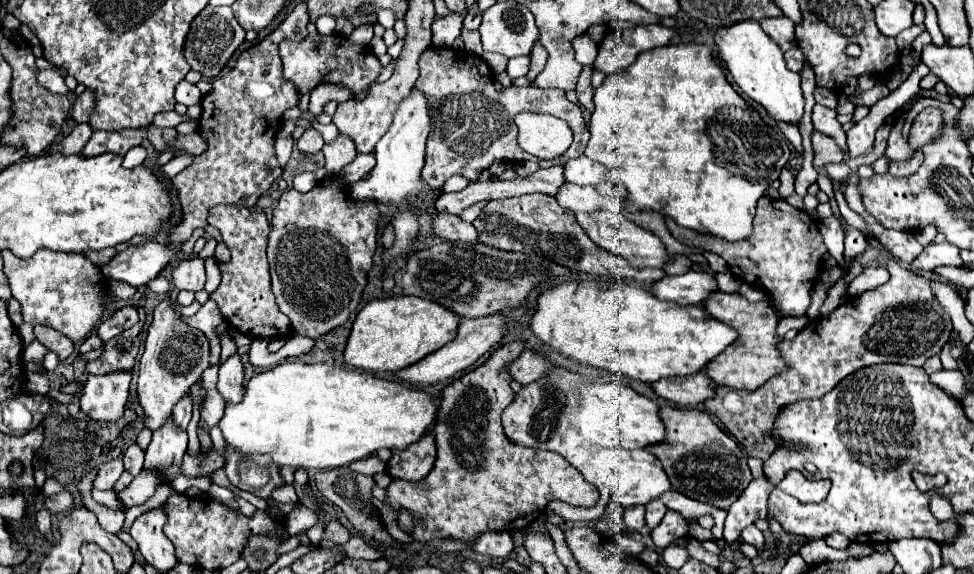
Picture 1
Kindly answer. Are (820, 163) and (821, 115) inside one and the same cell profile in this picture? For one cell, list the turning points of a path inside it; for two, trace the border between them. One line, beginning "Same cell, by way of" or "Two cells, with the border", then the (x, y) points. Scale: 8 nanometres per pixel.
Two cells, with the border (815, 131), (821, 132), (821, 134), (825, 134), (825, 136), (835, 140), (837, 146), (843, 150), (842, 163)

